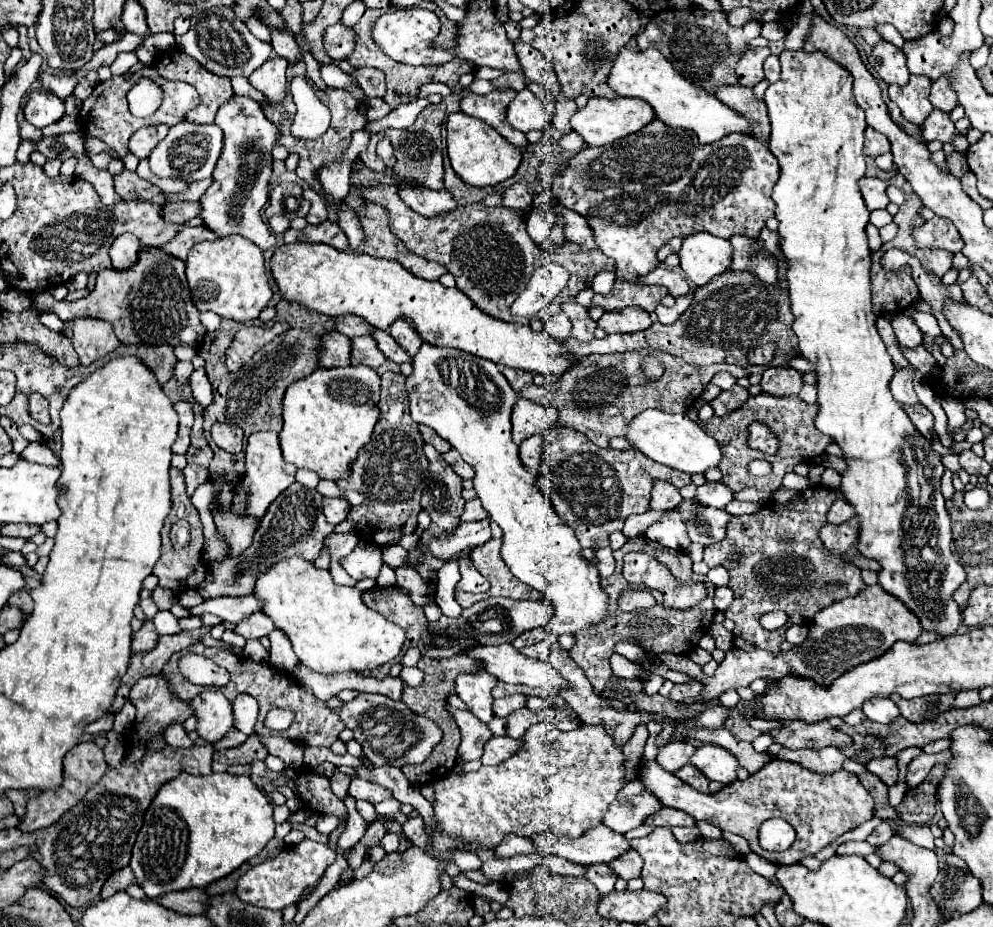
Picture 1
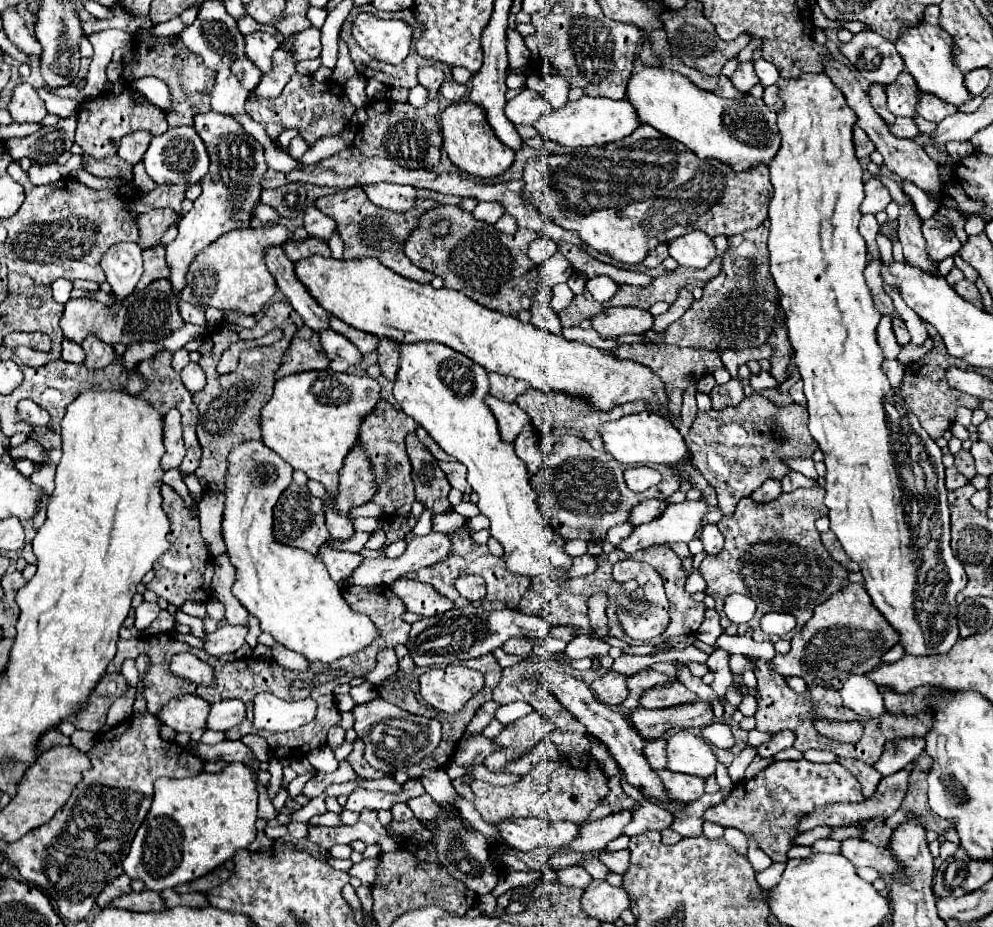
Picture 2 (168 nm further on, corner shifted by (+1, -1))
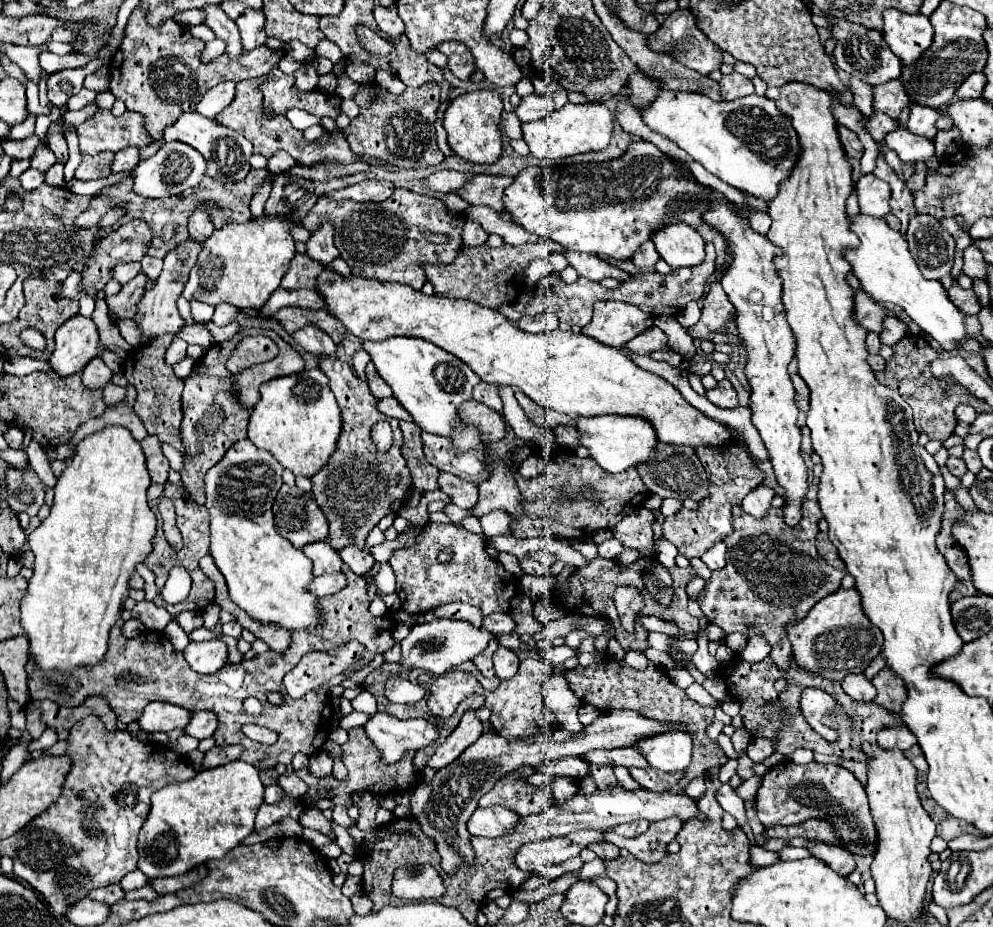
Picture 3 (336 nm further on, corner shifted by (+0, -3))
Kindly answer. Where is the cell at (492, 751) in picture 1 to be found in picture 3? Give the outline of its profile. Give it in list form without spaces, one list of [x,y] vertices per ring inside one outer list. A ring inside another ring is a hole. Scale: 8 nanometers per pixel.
[[[559,758],[555,762],[547,762],[547,764],[541,764],[537,768],[537,772],[541,774],[549,774],[549,776],[573,776],[573,778],[585,778],[589,774],[589,764],[579,760],[579,758]]]

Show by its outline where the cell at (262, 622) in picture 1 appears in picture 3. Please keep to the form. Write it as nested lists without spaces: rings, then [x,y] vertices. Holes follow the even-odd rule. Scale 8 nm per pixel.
[[[207,640],[207,642],[189,642],[183,650],[187,664],[201,674],[213,674],[227,664],[229,648],[223,640]]]

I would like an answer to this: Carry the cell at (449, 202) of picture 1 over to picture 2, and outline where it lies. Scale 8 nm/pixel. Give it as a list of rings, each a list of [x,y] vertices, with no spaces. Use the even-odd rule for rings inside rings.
[[[366,184],[362,186],[368,200],[380,208],[388,210],[410,210],[412,202],[416,198],[416,190],[410,186],[398,186],[398,184]]]

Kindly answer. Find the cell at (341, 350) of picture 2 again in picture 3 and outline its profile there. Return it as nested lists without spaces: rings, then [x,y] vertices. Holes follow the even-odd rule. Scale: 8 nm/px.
[[[303,328],[293,334],[293,338],[315,356],[337,356],[337,344],[323,334],[319,328]]]

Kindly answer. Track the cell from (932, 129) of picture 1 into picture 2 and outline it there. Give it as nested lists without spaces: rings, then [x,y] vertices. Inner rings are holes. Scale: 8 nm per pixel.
[[[896,118],[894,124],[888,124],[888,128],[898,138],[914,138],[918,134],[918,128],[912,118]]]

